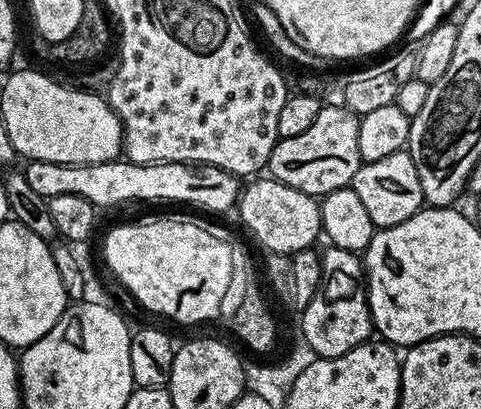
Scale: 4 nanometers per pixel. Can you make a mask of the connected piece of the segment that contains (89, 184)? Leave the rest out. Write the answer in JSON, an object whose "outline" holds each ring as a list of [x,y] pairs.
{"outline":[[[46,160],[29,161],[23,167],[30,188],[45,200],[54,196],[80,196],[97,208],[120,206],[123,202],[189,202],[204,210],[228,210],[237,205],[242,182],[237,175],[213,166],[198,166],[191,162],[155,162],[147,166],[127,160],[81,166],[54,164]]]}

